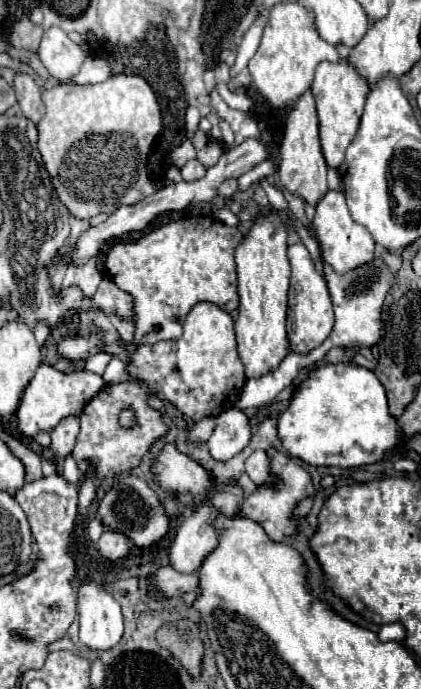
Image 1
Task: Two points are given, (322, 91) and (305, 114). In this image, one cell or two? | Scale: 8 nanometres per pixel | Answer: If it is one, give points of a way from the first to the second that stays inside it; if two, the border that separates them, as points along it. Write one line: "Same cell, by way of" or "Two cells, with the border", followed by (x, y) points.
Two cells, with the border (310, 89), (313, 93), (313, 98), (315, 98), (321, 150), (329, 168)

